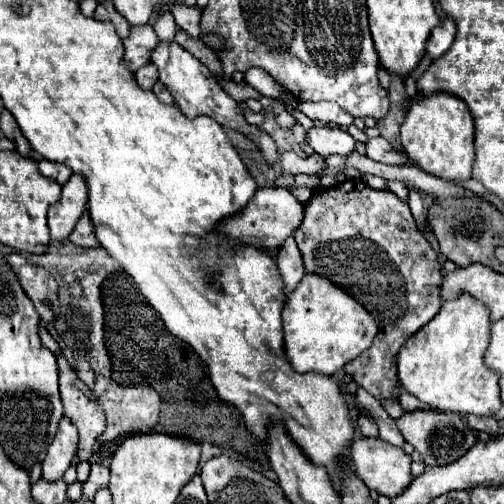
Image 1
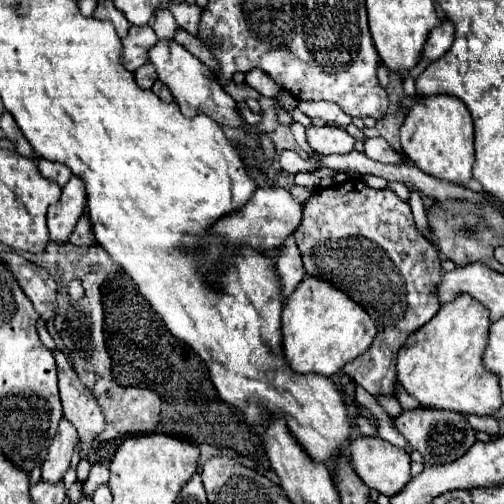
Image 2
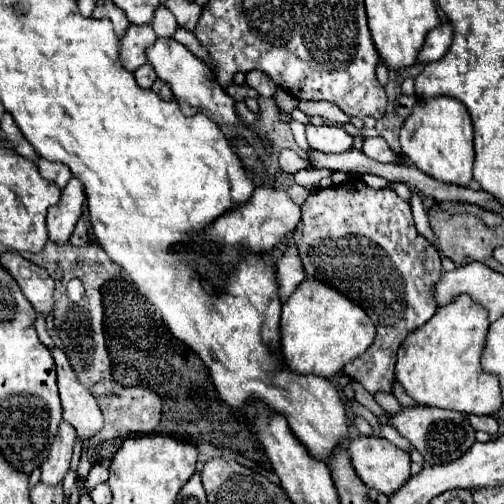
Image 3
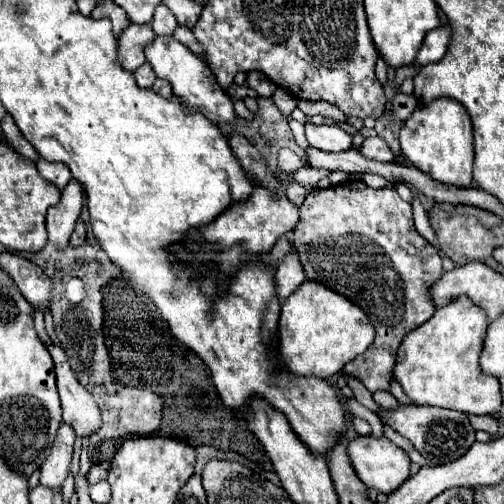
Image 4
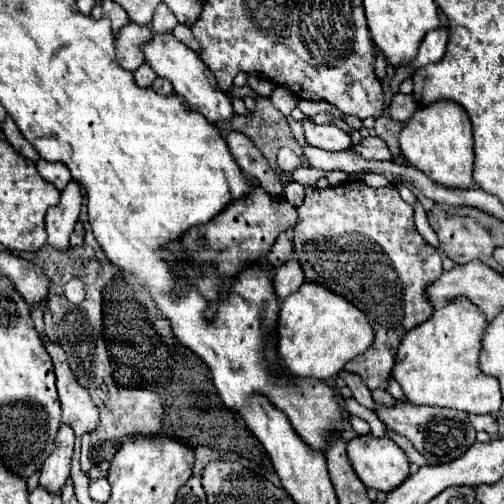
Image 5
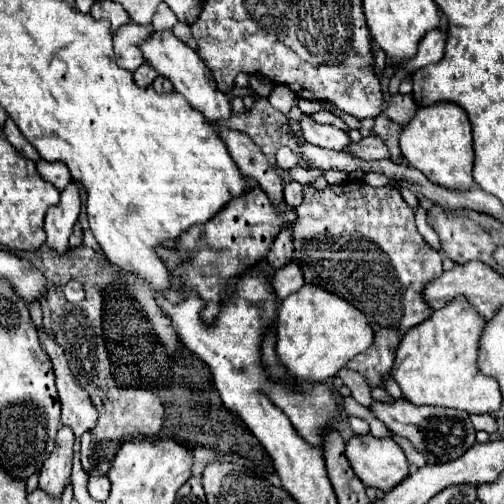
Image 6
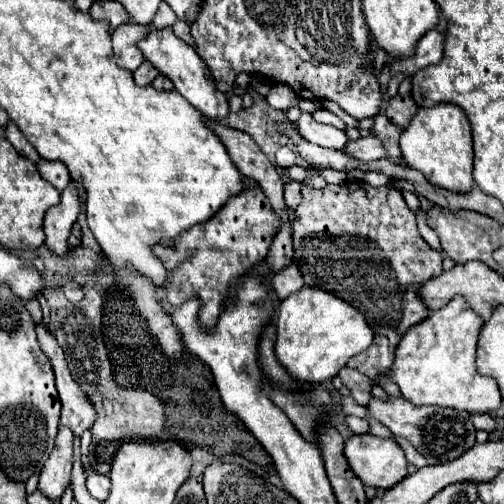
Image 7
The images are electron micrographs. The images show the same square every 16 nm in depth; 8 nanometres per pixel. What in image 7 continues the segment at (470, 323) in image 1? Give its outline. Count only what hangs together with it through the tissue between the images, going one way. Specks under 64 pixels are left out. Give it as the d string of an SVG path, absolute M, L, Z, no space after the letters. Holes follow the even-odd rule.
M462 296L432 312L424 322L412 326L412 330L402 336L396 348L396 360L388 372L400 386L402 398L416 406L434 404L466 410L468 414L498 410L502 396L496 380L482 376L476 370L476 344L482 326L484 320L468 308L468 302Z

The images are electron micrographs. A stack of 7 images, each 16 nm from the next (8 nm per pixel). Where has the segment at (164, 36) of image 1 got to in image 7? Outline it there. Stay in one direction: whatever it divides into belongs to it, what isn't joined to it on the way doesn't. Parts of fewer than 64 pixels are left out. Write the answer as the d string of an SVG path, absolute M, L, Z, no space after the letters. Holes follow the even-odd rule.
M162 2L160 8L158 8L158 12L156 12L156 16L154 16L154 22L152 22L154 28L158 28L158 30L172 28L174 22L176 22L176 14L172 12L172 8L166 2Z

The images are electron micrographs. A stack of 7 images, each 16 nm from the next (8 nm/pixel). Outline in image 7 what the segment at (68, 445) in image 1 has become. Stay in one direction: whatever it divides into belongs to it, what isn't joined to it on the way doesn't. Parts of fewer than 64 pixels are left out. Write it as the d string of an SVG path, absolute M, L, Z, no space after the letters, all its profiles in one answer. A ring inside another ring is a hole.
M60 428L56 436L56 446L48 460L44 462L44 468L40 472L40 484L38 488L52 500L62 498L66 486L70 484L70 472L72 472L72 442L74 434L70 428Z

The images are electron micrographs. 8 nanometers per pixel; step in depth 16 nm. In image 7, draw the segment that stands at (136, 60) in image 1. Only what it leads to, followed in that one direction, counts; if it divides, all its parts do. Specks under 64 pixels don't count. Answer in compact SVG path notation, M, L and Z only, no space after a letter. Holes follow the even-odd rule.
M122 24L120 28L114 30L112 42L114 42L114 56L120 68L126 68L134 72L142 62L144 56L138 48L138 42L148 36L150 26L140 26L140 24Z

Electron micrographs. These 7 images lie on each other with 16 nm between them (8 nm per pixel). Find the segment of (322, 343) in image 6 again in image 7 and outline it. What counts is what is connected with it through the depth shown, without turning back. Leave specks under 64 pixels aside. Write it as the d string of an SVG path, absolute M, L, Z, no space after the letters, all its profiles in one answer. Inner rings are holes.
M302 286L280 302L276 312L276 356L294 380L306 382L328 382L334 378L346 362L364 352L374 338L372 328L364 316L330 292Z

